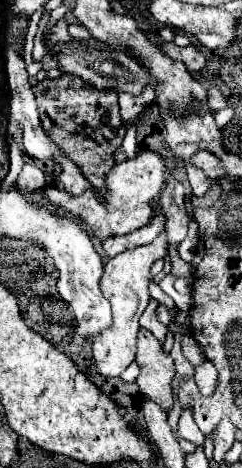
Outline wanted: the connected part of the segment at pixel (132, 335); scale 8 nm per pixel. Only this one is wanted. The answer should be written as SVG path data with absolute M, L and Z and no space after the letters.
M159 235L153 243L135 247L133 251L119 253L117 257L109 259L101 277L101 291L109 299L113 309L113 323L109 329L105 329L101 335L93 339L93 359L97 365L97 371L107 377L119 377L121 371L127 369L127 365L135 359L135 343L137 343L137 331L139 331L139 315L145 311L149 301L149 269L155 259L161 259L167 255L167 235Z

